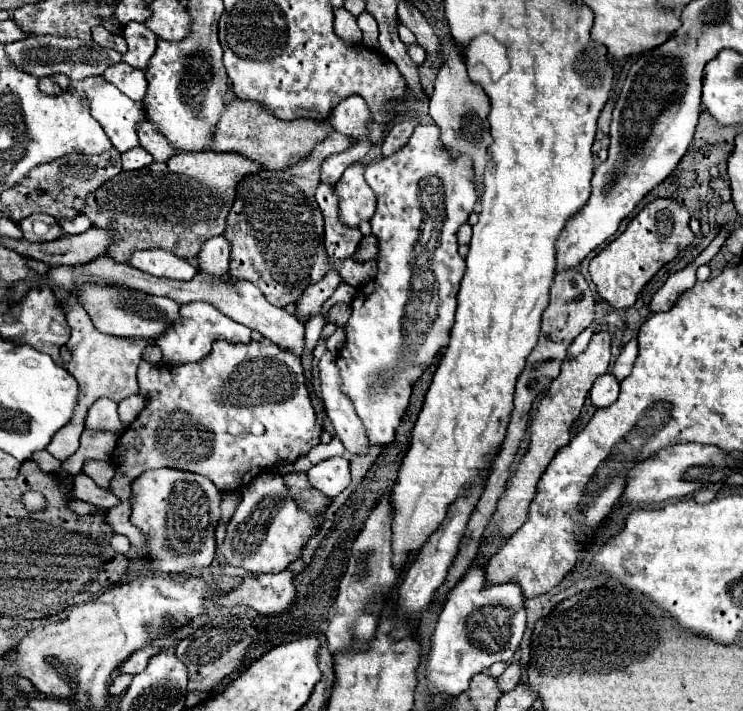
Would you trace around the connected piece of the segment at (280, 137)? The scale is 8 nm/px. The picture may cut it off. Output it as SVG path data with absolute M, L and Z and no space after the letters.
M237 99L225 105L225 113L213 135L211 151L235 151L261 163L265 169L285 171L287 167L307 159L311 155L311 149L333 131L335 129L331 123L315 119L283 121L277 119L271 111L265 111L259 103Z

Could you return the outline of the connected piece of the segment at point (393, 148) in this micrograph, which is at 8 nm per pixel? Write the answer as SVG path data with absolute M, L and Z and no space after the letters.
M411 119L411 121L401 121L397 125L393 125L387 133L387 137L383 139L383 145L381 145L381 153L383 155L393 155L397 153L401 147L407 145L407 139L411 137L413 129L417 125L417 119Z

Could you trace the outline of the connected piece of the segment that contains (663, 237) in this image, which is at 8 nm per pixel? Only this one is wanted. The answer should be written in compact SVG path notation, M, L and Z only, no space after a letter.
M655 199L641 209L627 229L589 263L591 281L595 283L599 297L615 309L629 309L649 279L695 239L689 229L689 219L691 215L685 207L671 199Z

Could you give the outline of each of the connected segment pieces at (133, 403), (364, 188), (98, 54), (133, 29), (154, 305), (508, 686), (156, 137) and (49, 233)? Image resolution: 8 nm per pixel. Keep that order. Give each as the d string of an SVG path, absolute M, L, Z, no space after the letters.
M133 395L133 397L123 399L123 401L119 403L121 423L127 427L127 425L139 415L139 411L141 411L143 407L145 407L145 401L143 401L143 397L139 397L139 395Z
M363 163L351 165L335 185L339 193L339 219L347 227L369 221L375 213L375 193L363 179Z
M29 35L23 41L9 43L5 47L7 59L21 71L27 71L35 77L47 77L53 73L65 73L73 81L81 81L87 77L101 75L107 67L121 61L121 53L115 49L99 47L95 41L81 41L81 39L61 39L51 35Z
M131 21L125 25L125 41L129 45L123 61L135 69L145 69L157 47L157 35L145 25Z
M95 283L77 285L73 291L79 293L79 301L83 303L85 311L89 313L93 325L101 333L107 333L113 337L153 339L179 319L179 313L177 313L179 305L169 297L155 297L155 295L127 289L127 287L109 287L109 285L95 285Z
M513 661L513 663L509 663L509 667L505 669L505 673L497 679L497 683L499 683L501 691L507 693L507 691L511 691L511 689L517 687L519 679L521 679L521 665L519 665L519 661Z
M145 119L139 127L139 141L141 141L141 147L145 151L149 151L153 155L153 159L159 163L177 155L177 151L167 143L167 139L163 139L163 135L159 135L159 131L155 131L155 125L151 125L149 119Z
M29 215L27 219L21 221L21 231L23 237L31 243L35 241L55 241L63 235L63 229L59 227L57 219L51 215Z

